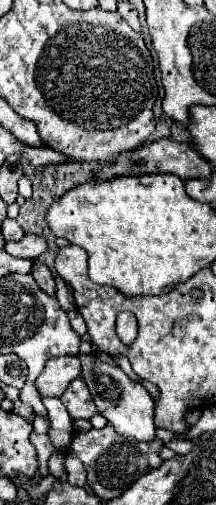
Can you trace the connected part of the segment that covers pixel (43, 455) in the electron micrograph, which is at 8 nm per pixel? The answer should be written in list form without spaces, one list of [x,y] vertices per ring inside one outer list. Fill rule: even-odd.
[[[32,432],[30,440],[37,452],[39,472],[45,477],[48,475],[48,459],[52,453],[55,452],[55,447],[47,434],[37,434]]]

